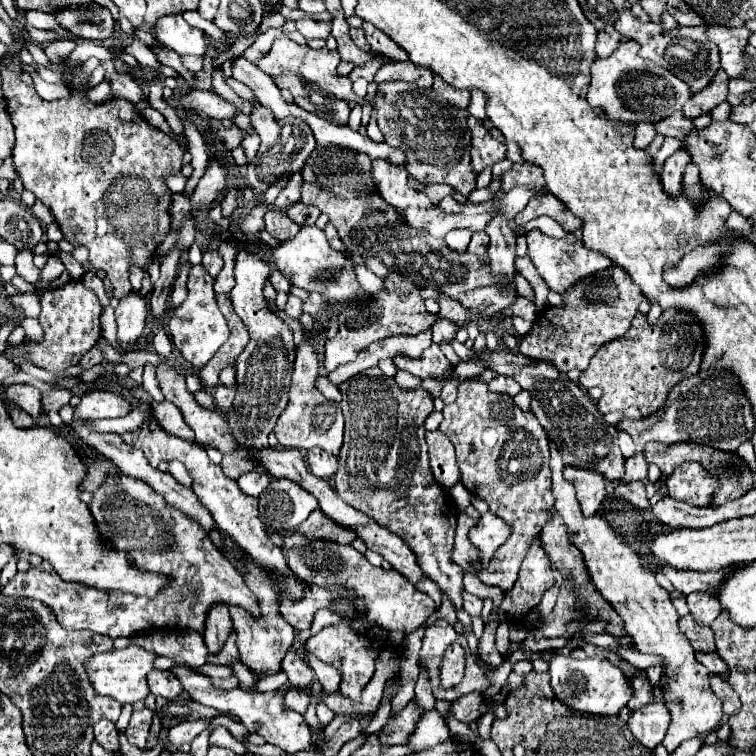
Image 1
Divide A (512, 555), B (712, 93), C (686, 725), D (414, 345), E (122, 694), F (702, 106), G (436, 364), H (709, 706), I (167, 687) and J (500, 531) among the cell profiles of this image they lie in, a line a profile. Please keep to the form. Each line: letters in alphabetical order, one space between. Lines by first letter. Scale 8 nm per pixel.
A
B F
C H
D
E
G
I
J

